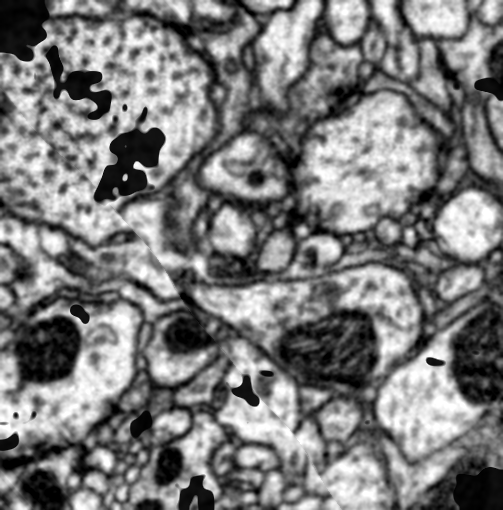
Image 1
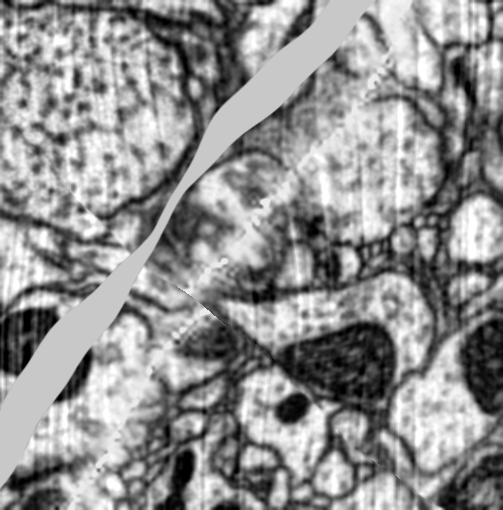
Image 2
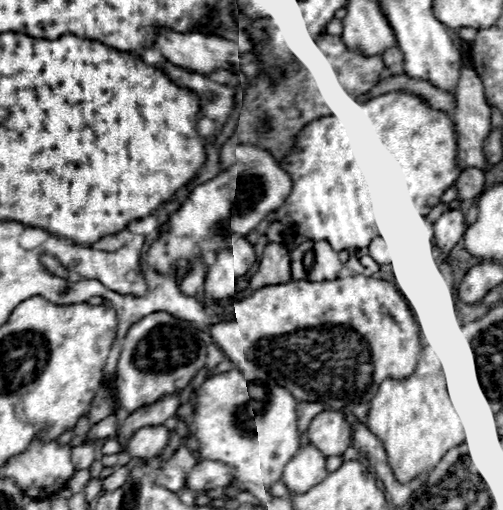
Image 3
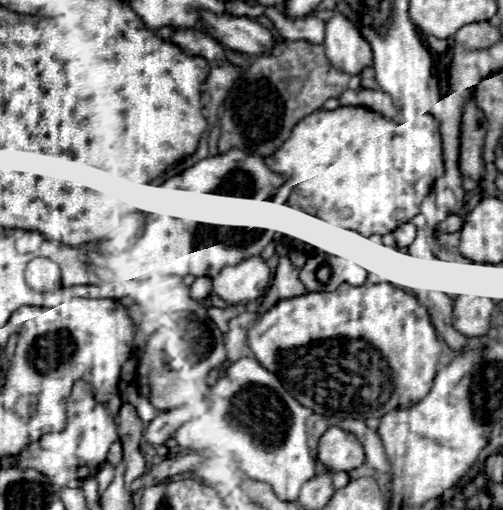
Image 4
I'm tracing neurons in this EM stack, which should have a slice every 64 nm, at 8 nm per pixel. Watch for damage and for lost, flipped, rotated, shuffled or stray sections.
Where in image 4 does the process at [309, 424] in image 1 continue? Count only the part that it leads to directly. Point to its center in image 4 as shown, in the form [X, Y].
[314, 493]

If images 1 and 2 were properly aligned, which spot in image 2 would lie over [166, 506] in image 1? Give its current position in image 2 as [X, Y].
[181, 506]

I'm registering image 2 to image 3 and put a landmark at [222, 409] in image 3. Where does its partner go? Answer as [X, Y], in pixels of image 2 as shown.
[259, 402]

